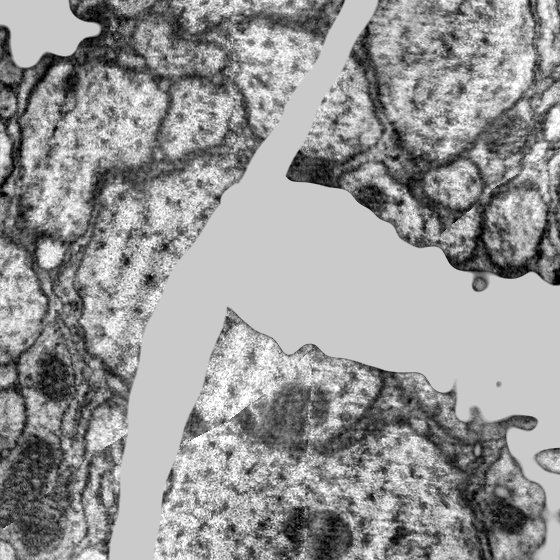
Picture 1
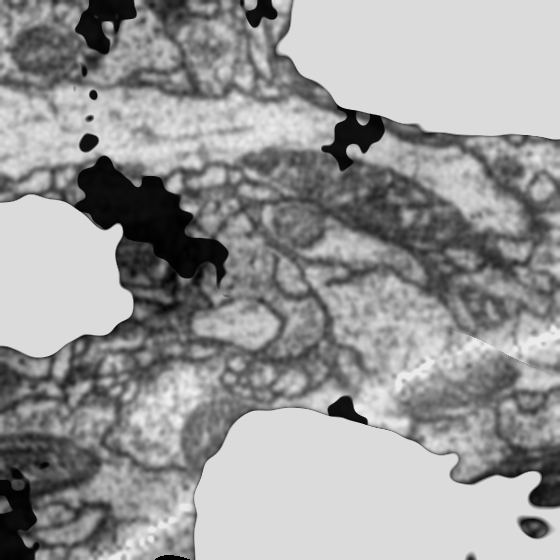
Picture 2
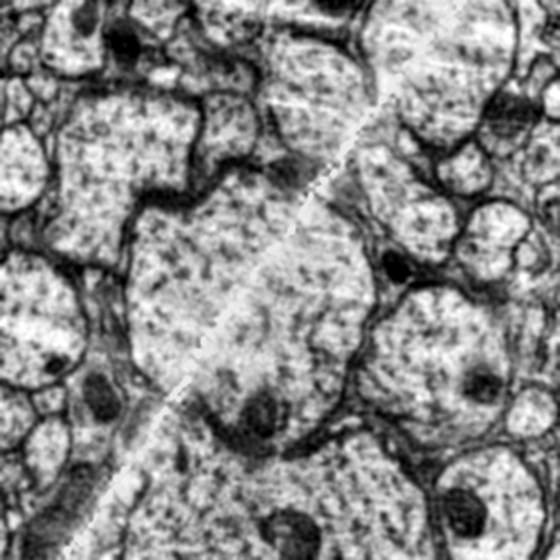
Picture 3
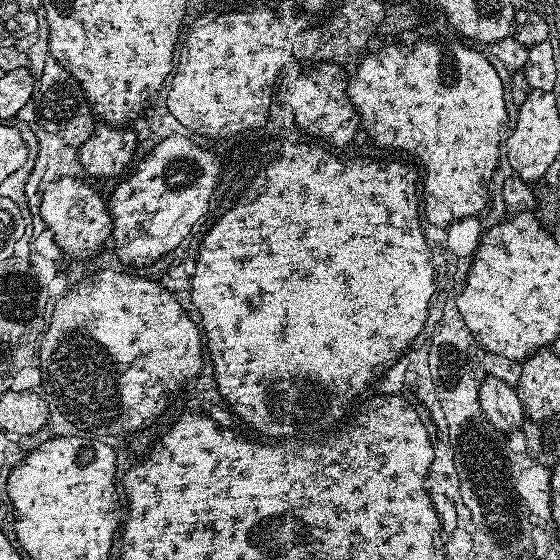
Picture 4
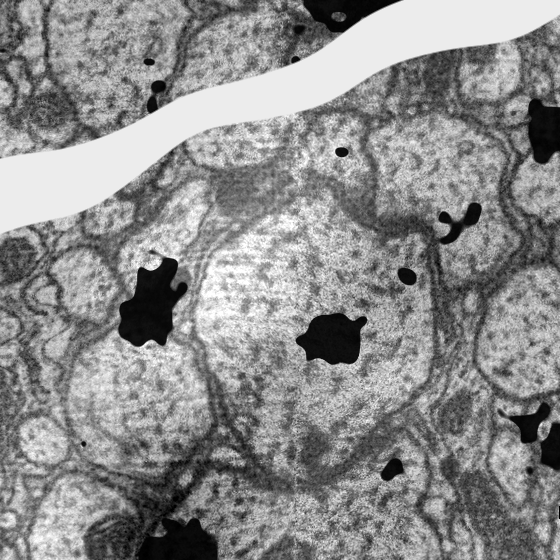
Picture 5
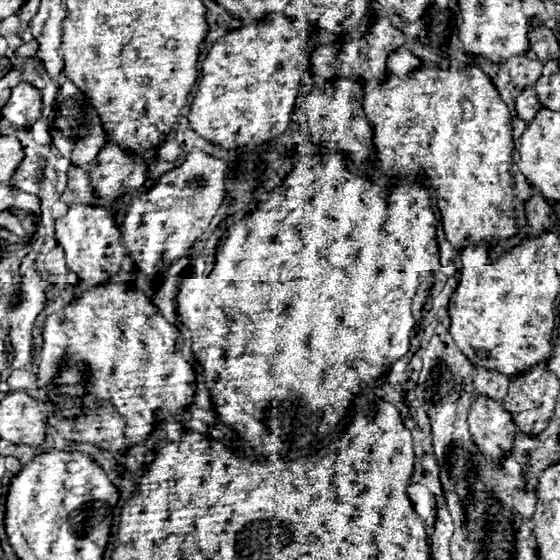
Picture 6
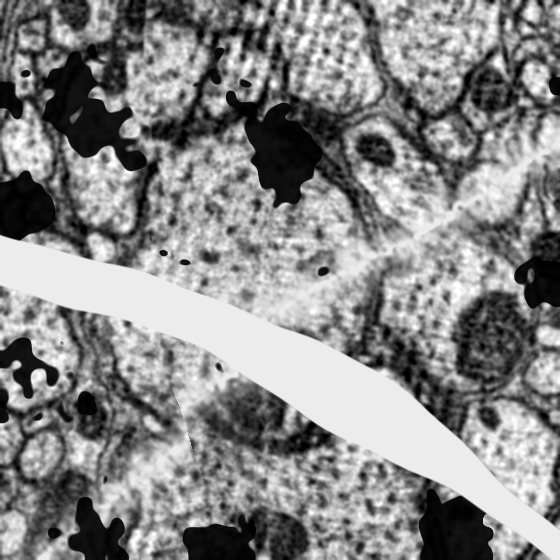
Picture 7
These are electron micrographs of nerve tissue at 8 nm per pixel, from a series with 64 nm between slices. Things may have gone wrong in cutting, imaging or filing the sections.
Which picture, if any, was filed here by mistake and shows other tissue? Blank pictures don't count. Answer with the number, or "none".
2

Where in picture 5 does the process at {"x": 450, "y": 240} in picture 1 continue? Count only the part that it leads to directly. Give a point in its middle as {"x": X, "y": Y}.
{"x": 144, "y": 258}

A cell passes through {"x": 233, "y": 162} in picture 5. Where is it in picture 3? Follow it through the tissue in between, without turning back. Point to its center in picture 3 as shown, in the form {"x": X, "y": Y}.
{"x": 316, "y": 92}

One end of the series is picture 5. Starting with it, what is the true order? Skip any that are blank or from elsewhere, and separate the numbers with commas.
5, 3, 6, 1, 7, 4

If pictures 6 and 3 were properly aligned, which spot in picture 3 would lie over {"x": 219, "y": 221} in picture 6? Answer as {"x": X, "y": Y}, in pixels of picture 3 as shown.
{"x": 360, "y": 210}

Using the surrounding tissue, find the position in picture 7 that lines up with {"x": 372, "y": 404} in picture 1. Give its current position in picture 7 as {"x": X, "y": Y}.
{"x": 355, "y": 350}

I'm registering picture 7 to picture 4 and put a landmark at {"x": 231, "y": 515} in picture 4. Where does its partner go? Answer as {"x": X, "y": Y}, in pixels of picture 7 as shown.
{"x": 321, "y": 519}

